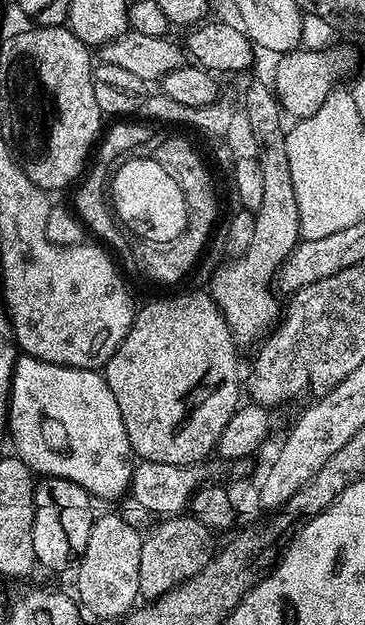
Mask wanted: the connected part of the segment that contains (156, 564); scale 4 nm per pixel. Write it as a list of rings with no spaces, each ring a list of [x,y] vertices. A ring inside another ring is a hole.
[[[178,515],[158,520],[144,534],[141,543],[139,555],[141,597],[145,599],[162,597],[167,591],[176,589],[179,583],[191,579],[191,575],[199,575],[199,571],[207,567],[209,558],[215,552],[213,540],[215,537],[210,529],[203,527],[203,523],[196,521],[191,515]]]

